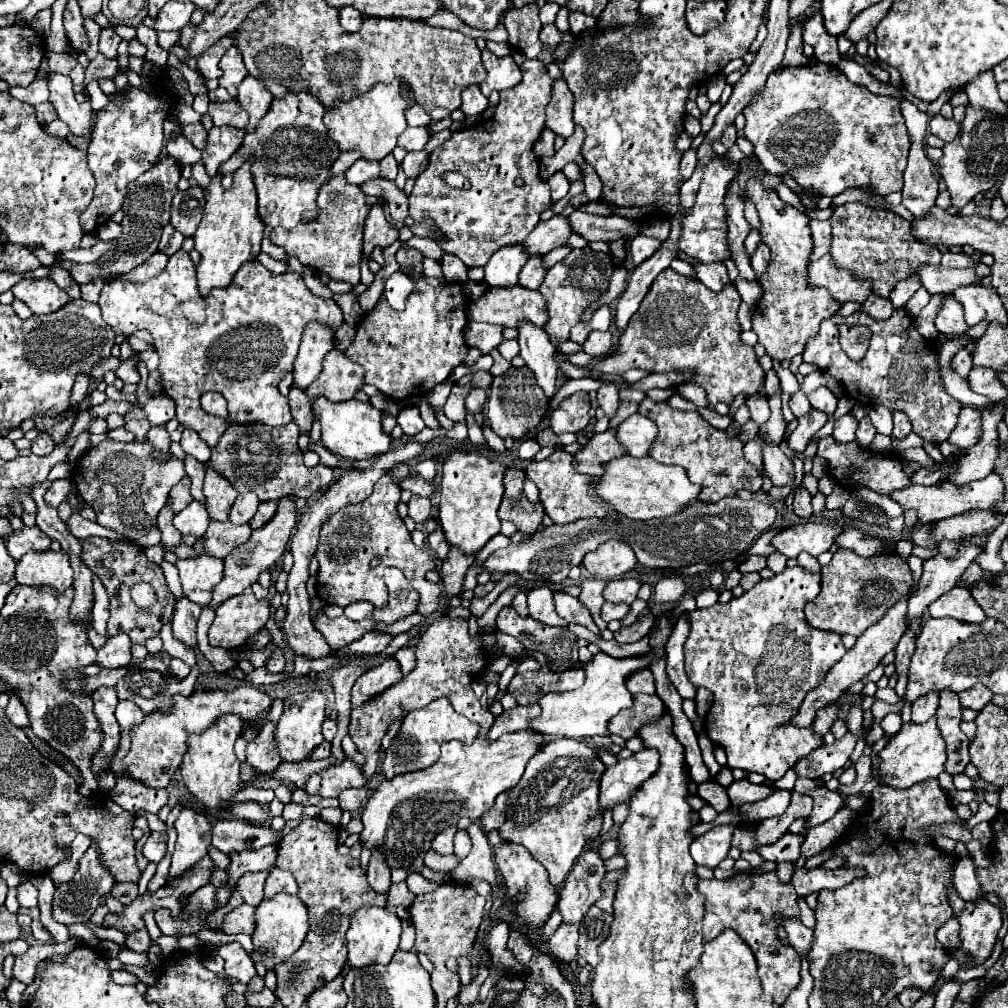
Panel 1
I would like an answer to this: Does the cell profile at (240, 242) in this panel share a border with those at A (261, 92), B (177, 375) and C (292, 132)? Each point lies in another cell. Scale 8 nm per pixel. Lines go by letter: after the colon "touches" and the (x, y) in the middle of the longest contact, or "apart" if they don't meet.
A: apart
B: touches (217, 287)
C: touches (253, 184)

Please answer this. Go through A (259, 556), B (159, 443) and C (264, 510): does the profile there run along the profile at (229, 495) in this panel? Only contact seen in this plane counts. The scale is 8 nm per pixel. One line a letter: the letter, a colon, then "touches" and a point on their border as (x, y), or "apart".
A: apart
B: apart
C: apart

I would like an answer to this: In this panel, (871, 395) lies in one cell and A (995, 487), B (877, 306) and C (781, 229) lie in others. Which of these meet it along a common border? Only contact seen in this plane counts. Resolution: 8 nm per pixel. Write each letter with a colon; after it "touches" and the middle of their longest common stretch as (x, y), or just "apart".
A: apart
B: touches (873, 317)
C: touches (816, 332)

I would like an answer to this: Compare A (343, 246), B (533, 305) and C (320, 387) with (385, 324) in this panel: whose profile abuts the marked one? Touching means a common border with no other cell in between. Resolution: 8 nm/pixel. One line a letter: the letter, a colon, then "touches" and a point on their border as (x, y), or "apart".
A: apart
B: touches (468, 310)
C: touches (358, 364)

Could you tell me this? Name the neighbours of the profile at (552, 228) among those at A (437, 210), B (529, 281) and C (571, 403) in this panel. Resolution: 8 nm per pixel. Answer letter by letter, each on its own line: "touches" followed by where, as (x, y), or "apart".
A: touches (530, 232)
B: touches (536, 255)
C: apart

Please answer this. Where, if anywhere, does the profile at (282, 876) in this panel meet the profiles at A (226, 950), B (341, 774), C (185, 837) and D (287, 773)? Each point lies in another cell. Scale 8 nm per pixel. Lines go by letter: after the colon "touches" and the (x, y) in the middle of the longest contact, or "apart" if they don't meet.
A: apart
B: apart
C: apart
D: apart

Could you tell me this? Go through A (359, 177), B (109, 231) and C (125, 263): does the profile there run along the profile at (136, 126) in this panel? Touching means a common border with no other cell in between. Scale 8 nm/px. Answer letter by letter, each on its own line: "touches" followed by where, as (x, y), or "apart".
A: apart
B: touches (102, 224)
C: touches (137, 178)

